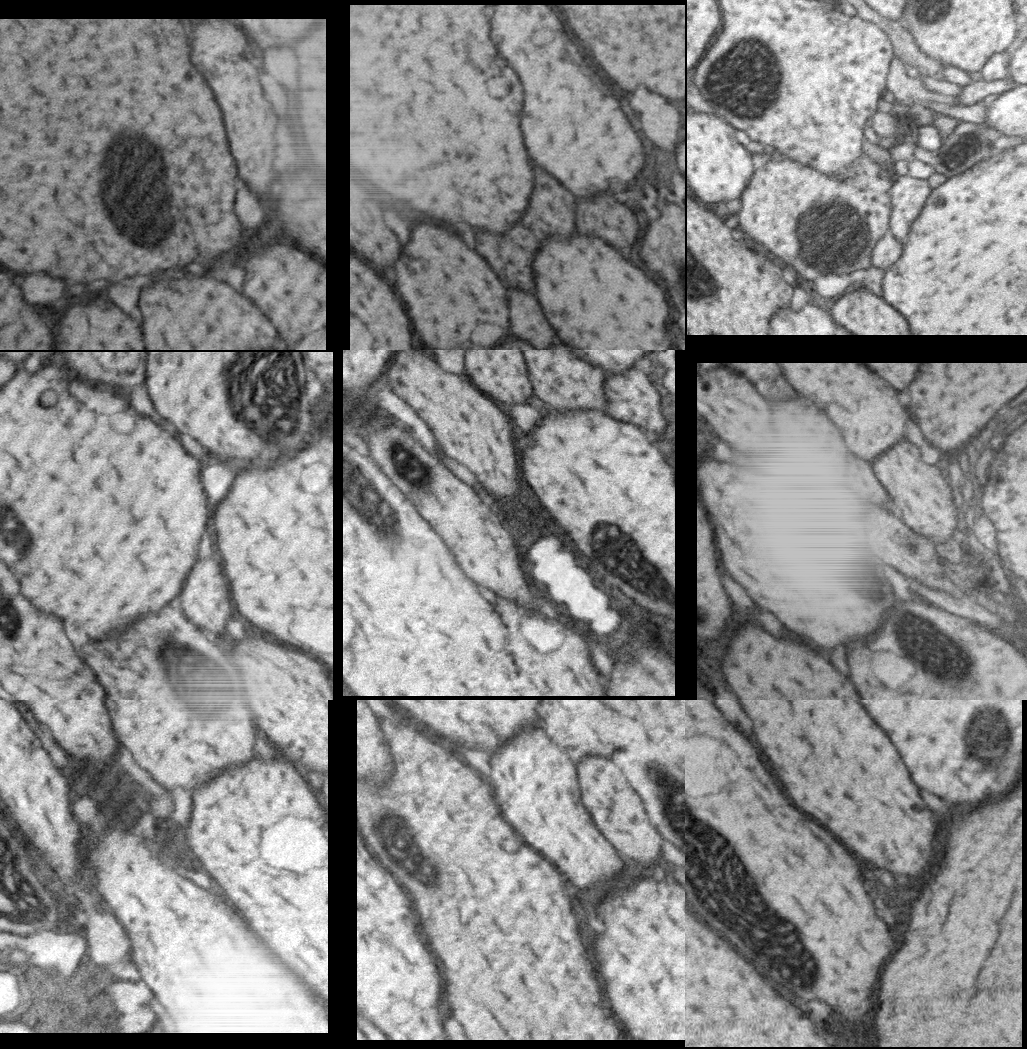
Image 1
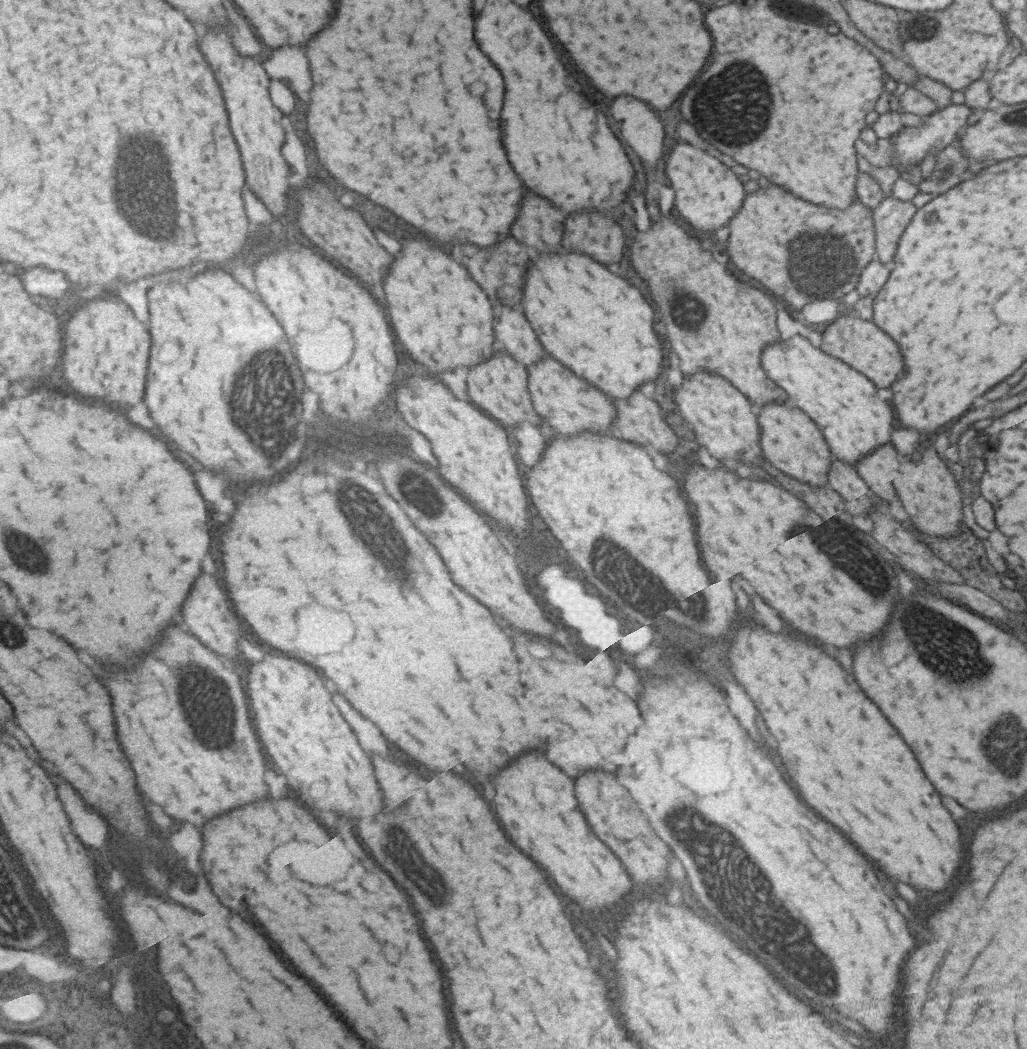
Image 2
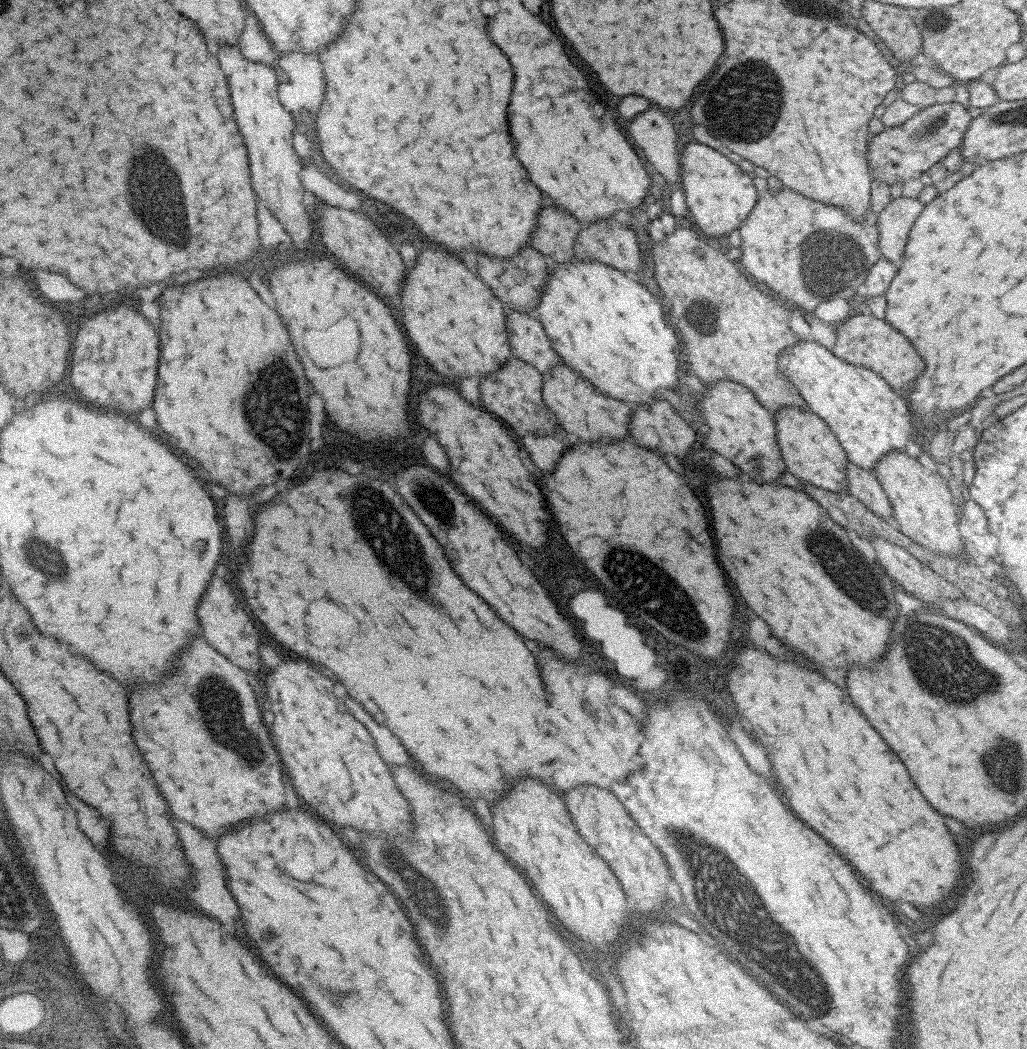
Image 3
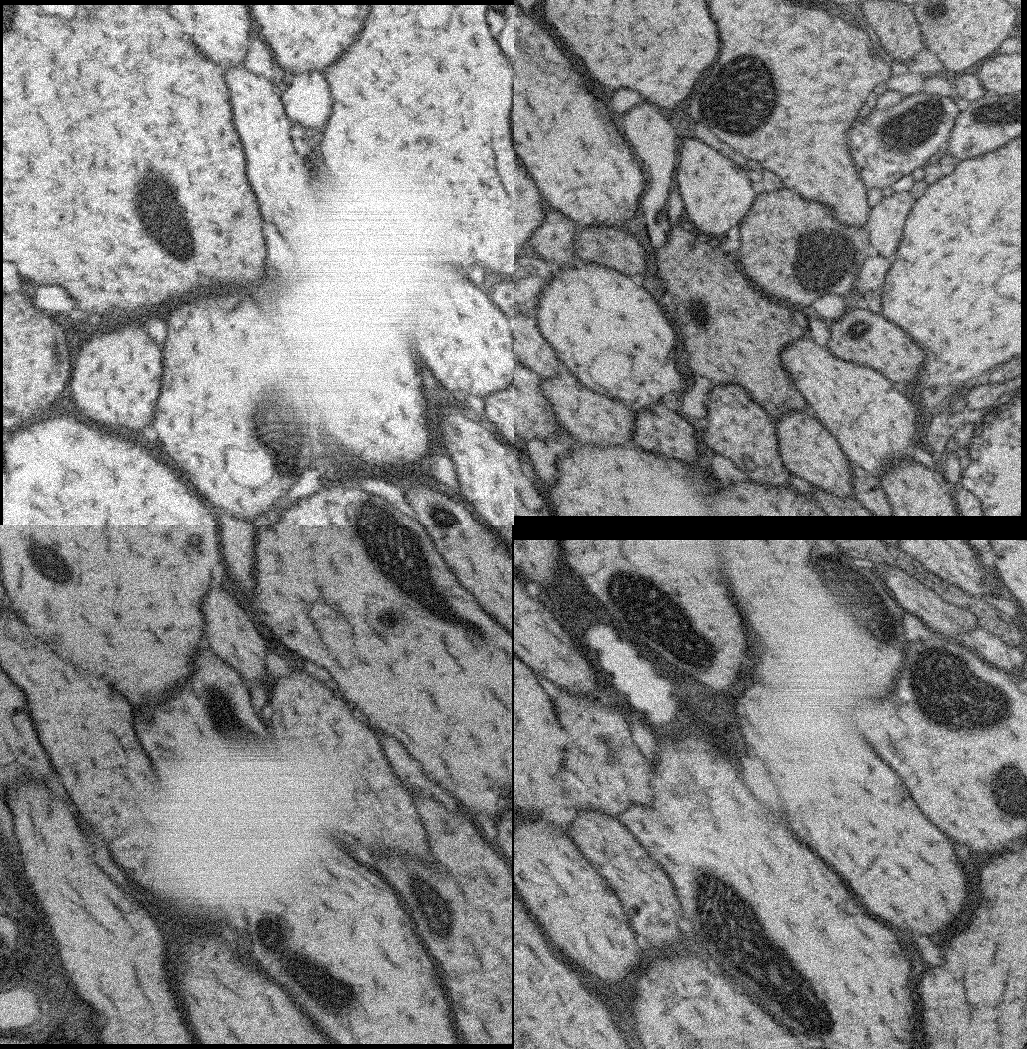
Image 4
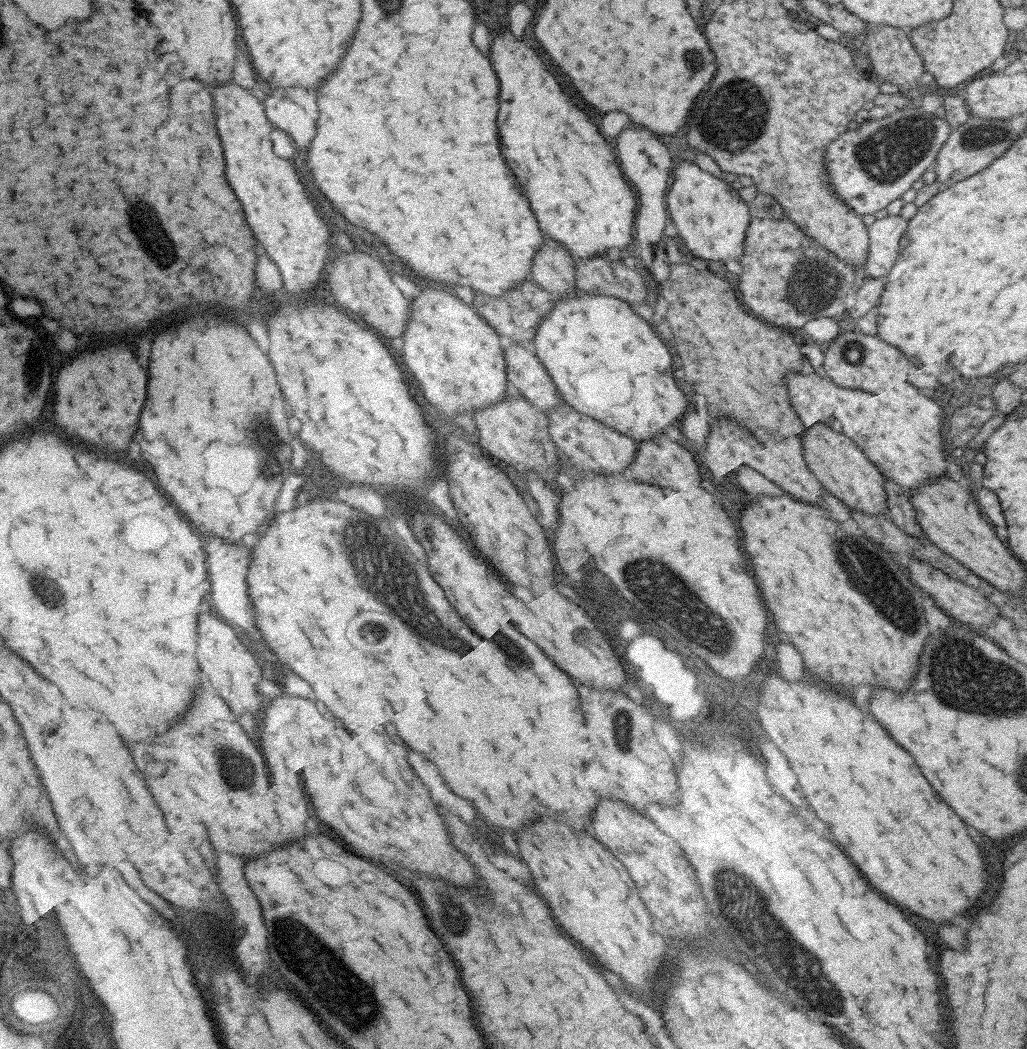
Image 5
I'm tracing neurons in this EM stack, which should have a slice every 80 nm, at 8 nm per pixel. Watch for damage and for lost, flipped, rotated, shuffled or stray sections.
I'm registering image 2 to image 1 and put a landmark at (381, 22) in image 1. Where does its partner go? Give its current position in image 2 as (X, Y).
(363, 23)

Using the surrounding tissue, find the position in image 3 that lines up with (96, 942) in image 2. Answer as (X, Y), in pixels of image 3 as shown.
(106, 936)

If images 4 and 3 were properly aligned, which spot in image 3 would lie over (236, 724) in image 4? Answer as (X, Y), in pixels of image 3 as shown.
(238, 729)

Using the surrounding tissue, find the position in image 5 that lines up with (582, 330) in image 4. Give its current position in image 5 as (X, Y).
(575, 348)

